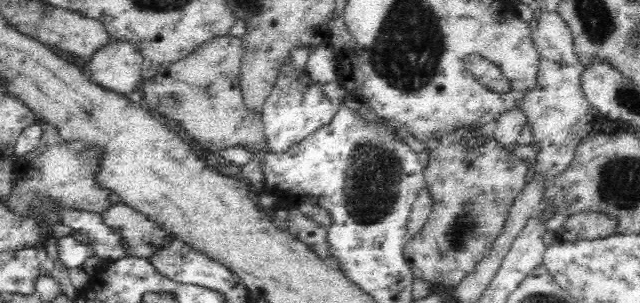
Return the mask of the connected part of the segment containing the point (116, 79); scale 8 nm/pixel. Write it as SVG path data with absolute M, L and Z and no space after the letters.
M111 40L95 52L86 71L103 90L126 97L141 87L143 62L135 44Z

